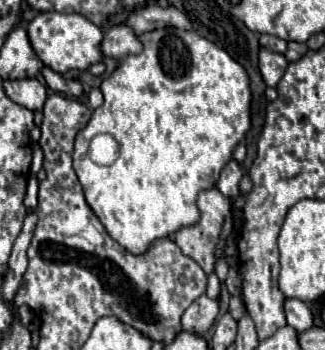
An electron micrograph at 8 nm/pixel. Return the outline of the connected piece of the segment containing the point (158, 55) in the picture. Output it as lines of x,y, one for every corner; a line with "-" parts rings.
177,27
143,33
139,41
143,43
143,51
127,55
119,67
103,79
103,105
93,111
87,127
77,133
73,153
75,171
89,207
107,233
135,255
147,251
155,239
171,237
181,227
199,221
199,209
195,205
199,191
217,183
219,171
227,159
231,159
235,145
245,137
251,125
249,77
243,65
225,49
207,41
197,31

